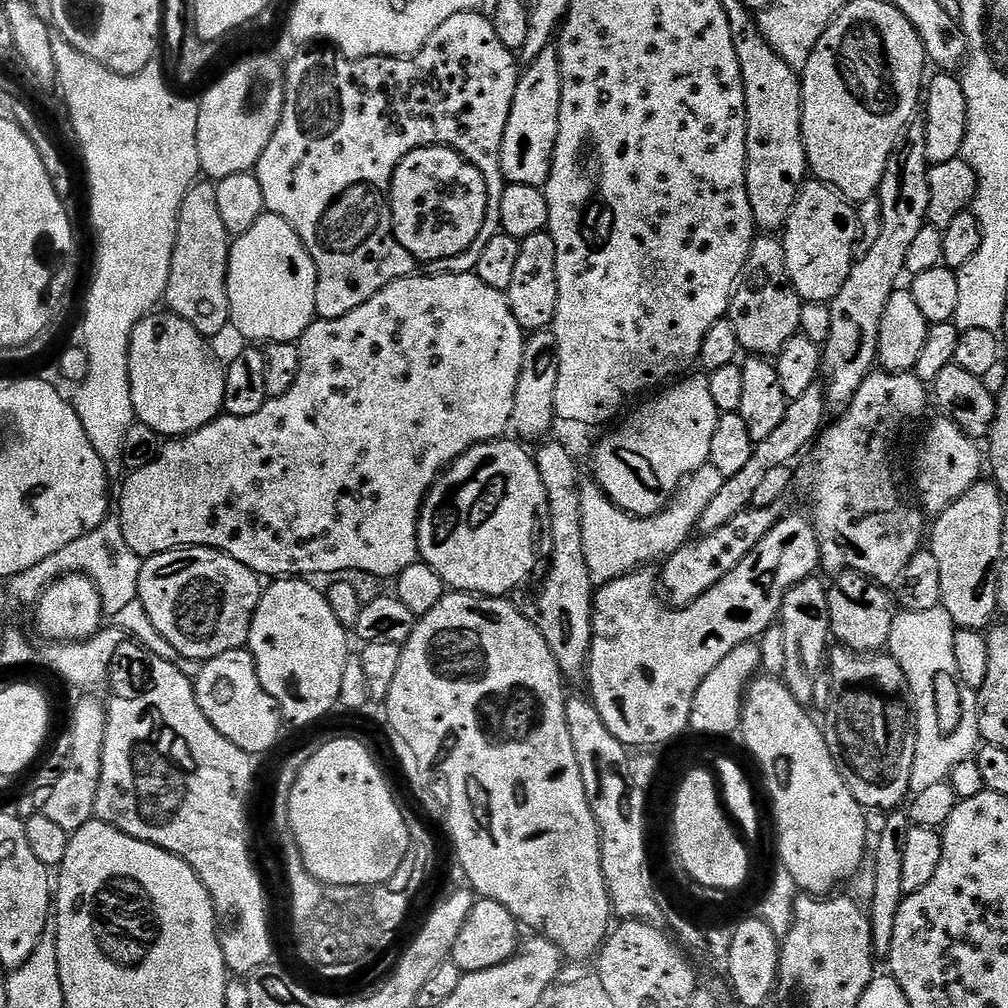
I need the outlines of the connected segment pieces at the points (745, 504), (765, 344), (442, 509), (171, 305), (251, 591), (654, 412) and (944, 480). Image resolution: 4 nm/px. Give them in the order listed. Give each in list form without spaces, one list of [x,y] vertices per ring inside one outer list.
[[[820,382],[810,386],[810,390],[806,390],[801,396],[790,401],[782,422],[770,433],[770,438],[755,441],[750,454],[750,462],[746,462],[745,468],[738,470],[738,474],[727,477],[722,490],[718,490],[718,494],[714,494],[710,506],[700,509],[698,528],[701,533],[718,530],[718,526],[726,526],[726,522],[730,522],[730,518],[742,514],[751,505],[756,487],[764,481],[767,472],[778,470],[778,466],[783,464],[791,465],[792,459],[819,437],[826,424],[824,404],[826,405],[826,388]]]
[[[776,234],[757,235],[746,258],[746,266],[742,266],[742,274],[732,289],[732,301],[726,317],[734,326],[734,334],[738,334],[741,349],[754,356],[779,356],[782,346],[799,333],[801,303],[800,295],[788,278],[783,239]]]
[[[508,439],[491,440],[462,453],[433,482],[432,488],[429,490],[428,496],[424,499],[424,504],[420,508],[420,519],[416,521],[416,533],[418,534],[418,546],[420,547],[419,559],[431,566],[444,579],[445,585],[449,589],[458,592],[474,592],[478,596],[498,596],[504,598],[512,594],[508,592],[514,591],[531,574],[532,567],[536,564],[536,519],[539,516],[541,519],[542,509],[547,505],[546,490],[542,486],[542,474],[538,474],[538,466],[533,453],[531,451],[527,452],[524,449],[527,447],[523,443],[517,442],[515,439],[512,439],[513,441]]]
[[[216,184],[192,185],[178,214],[178,234],[174,258],[170,262],[170,282],[166,282],[163,303],[167,311],[190,322],[206,338],[213,338],[229,327],[232,315],[228,301],[228,249],[230,237],[218,210]]]
[[[175,548],[147,557],[140,565],[139,607],[144,607],[153,630],[178,655],[195,662],[212,660],[218,654],[226,654],[226,650],[238,650],[247,645],[261,591],[261,577],[252,572],[250,566],[242,566],[238,558],[230,558],[230,554],[219,552],[216,548]]]
[[[685,375],[679,382],[656,394],[661,396],[653,395],[648,398],[653,400],[645,399],[645,404],[621,428],[613,427],[613,432],[605,440],[598,441],[592,452],[595,483],[621,510],[629,512],[631,516],[657,516],[662,509],[668,507],[681,484],[710,461],[710,442],[714,442],[714,430],[722,414],[714,406],[714,398],[710,398],[708,376],[692,375]]]
[[[941,418],[929,426],[916,452],[916,492],[920,495],[919,507],[925,513],[944,512],[981,479],[982,452],[976,448],[977,441],[970,439],[953,420]]]

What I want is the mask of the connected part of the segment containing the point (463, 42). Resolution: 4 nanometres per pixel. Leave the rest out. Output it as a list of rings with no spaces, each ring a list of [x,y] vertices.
[[[480,10],[454,14],[454,18],[446,18],[446,22],[442,22],[442,26],[438,26],[438,30],[434,30],[434,34],[430,34],[426,46],[422,46],[422,50],[415,52],[412,56],[403,58],[398,56],[367,56],[361,60],[349,60],[347,56],[340,55],[331,47],[320,46],[317,48],[320,48],[317,52],[300,52],[292,61],[287,61],[284,70],[282,118],[278,122],[278,130],[274,130],[274,138],[270,138],[270,146],[266,146],[266,150],[262,150],[262,158],[256,163],[254,171],[262,186],[265,209],[273,212],[278,218],[286,218],[286,222],[290,222],[290,226],[294,226],[294,230],[306,246],[310,258],[314,258],[317,317],[321,320],[333,320],[350,314],[350,310],[362,306],[362,302],[370,302],[370,298],[374,298],[374,294],[378,294],[378,290],[382,290],[390,282],[411,276],[417,271],[418,261],[399,244],[398,238],[392,231],[391,202],[389,200],[396,167],[416,148],[452,148],[474,165],[481,172],[482,178],[485,179],[488,205],[486,206],[485,221],[481,230],[478,231],[476,240],[470,243],[465,252],[441,260],[438,264],[439,271],[444,274],[472,272],[475,269],[478,258],[482,255],[482,250],[486,250],[486,242],[490,242],[490,238],[494,238],[497,232],[501,231],[500,207],[502,206],[502,194],[506,187],[506,181],[504,171],[500,168],[500,151],[502,150],[502,138],[506,134],[506,122],[510,118],[510,110],[514,102],[516,83],[520,81],[522,68],[518,63],[517,53],[502,46],[498,34],[494,34],[491,19]]]

